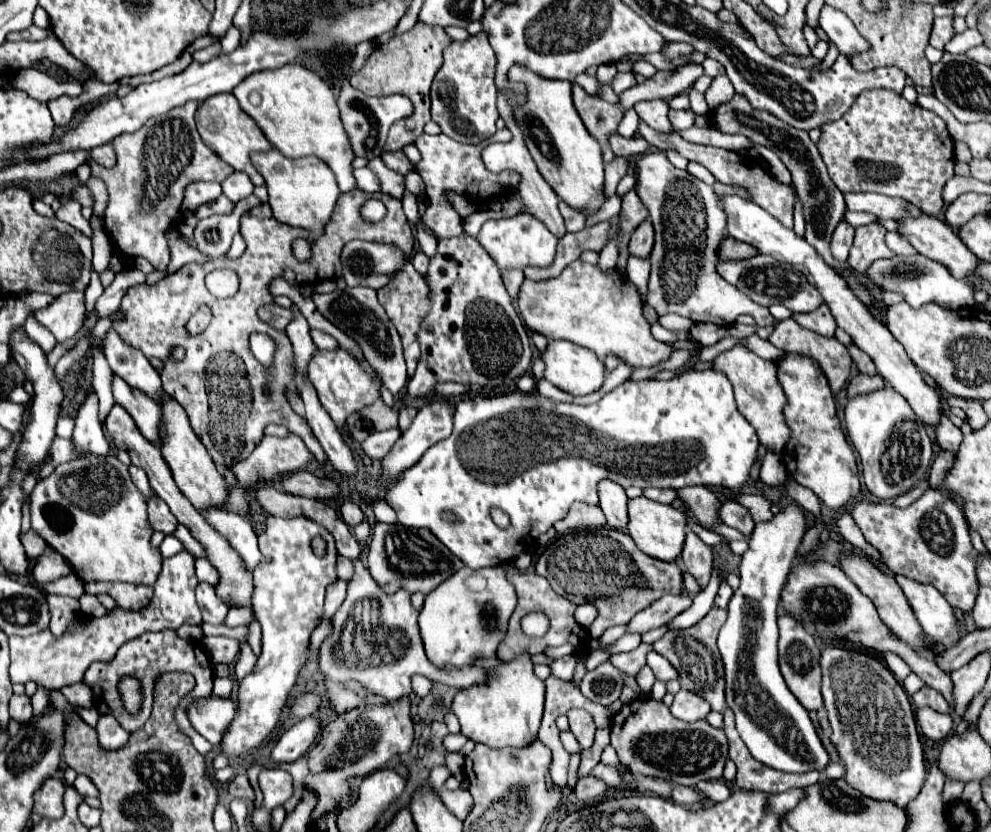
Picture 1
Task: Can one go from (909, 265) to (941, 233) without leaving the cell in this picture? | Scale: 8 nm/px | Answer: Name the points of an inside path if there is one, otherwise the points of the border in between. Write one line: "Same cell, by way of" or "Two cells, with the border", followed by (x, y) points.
Two cells, with the border (920, 253), (945, 266), (957, 280), (966, 281), (970, 275), (976, 275)

